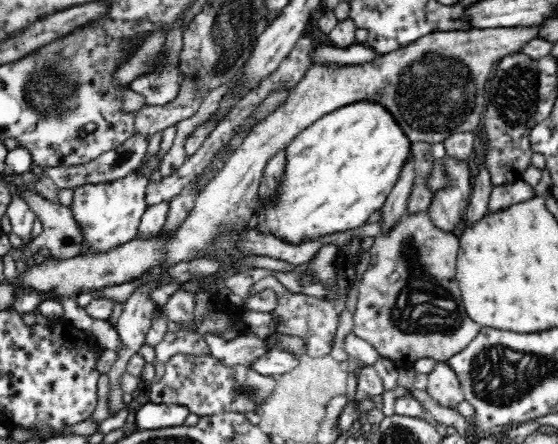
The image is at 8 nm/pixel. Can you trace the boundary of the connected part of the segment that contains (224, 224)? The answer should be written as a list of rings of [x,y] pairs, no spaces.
[[[538,24],[538,26],[532,27],[434,32],[422,36],[422,39],[416,40],[405,48],[400,48],[398,51],[386,55],[379,55],[378,59],[364,62],[364,64],[354,64],[354,66],[312,65],[304,78],[288,94],[286,102],[249,130],[240,147],[227,159],[217,175],[205,185],[204,190],[199,192],[194,208],[173,233],[162,235],[162,231],[160,231],[147,239],[136,237],[134,240],[115,246],[106,252],[88,253],[66,260],[47,257],[37,265],[31,264],[17,276],[20,289],[30,289],[30,291],[36,291],[38,295],[54,293],[60,299],[76,298],[81,293],[90,293],[131,281],[140,274],[156,268],[156,266],[165,266],[168,269],[176,266],[178,262],[202,258],[208,252],[208,246],[216,238],[220,238],[220,234],[226,234],[232,230],[242,230],[246,224],[251,224],[254,208],[258,204],[259,180],[268,161],[274,158],[280,150],[287,150],[293,138],[308,128],[315,120],[347,104],[360,101],[381,104],[396,119],[411,143],[443,141],[456,132],[478,130],[480,120],[482,120],[482,112],[485,112],[487,104],[486,98],[484,98],[485,86],[494,64],[512,53],[519,52],[525,45],[536,39],[541,31],[541,26]]]

